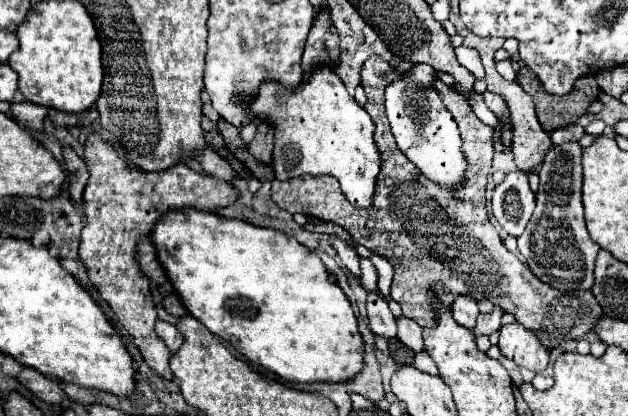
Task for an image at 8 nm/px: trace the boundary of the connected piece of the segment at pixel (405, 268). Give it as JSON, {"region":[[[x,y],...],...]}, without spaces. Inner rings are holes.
{"region":[[[374,55],[362,67],[362,87],[368,97],[364,109],[376,125],[374,139],[382,153],[382,171],[378,175],[374,205],[370,209],[354,209],[346,201],[338,181],[330,175],[300,175],[290,181],[274,179],[272,201],[292,215],[304,213],[338,223],[354,237],[354,241],[384,257],[394,267],[392,299],[398,301],[406,317],[414,319],[420,327],[432,327],[436,323],[434,313],[430,311],[432,287],[438,291],[438,297],[446,307],[450,307],[452,301],[462,293],[472,295],[474,299],[490,297],[494,305],[500,305],[506,313],[516,315],[518,323],[536,331],[546,349],[554,349],[570,339],[584,337],[588,331],[592,331],[604,317],[604,311],[596,297],[590,291],[562,293],[538,281],[530,267],[526,267],[507,251],[498,231],[488,219],[486,181],[488,171],[492,169],[494,129],[484,125],[474,115],[472,107],[466,103],[466,99],[458,95],[454,87],[442,81],[434,85],[460,127],[464,141],[462,151],[468,159],[466,189],[462,189],[460,193],[440,189],[424,175],[420,175],[420,171],[410,161],[406,161],[406,157],[396,147],[390,123],[384,113],[384,87],[394,79],[400,79],[400,75],[394,75],[392,67],[382,57]],[[380,75],[386,75],[386,79],[382,79]]]}

